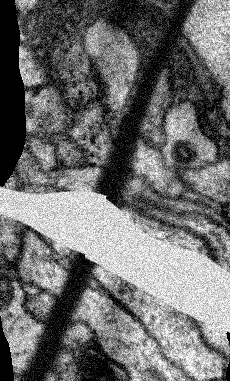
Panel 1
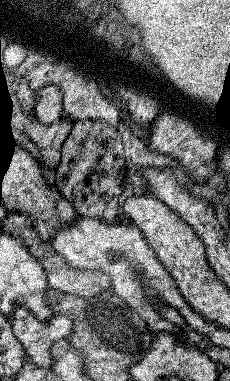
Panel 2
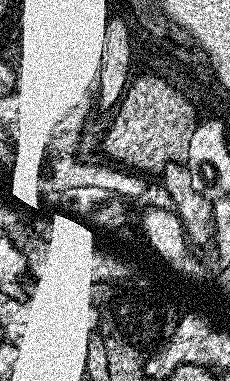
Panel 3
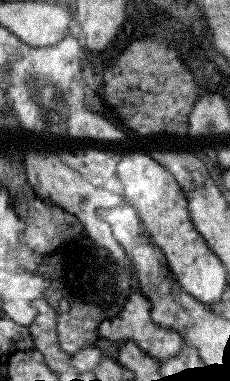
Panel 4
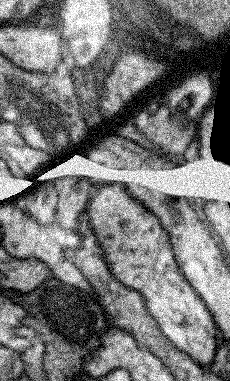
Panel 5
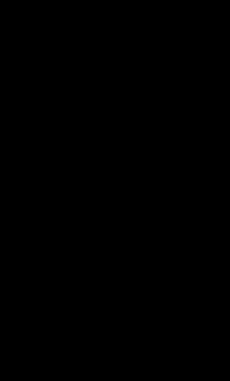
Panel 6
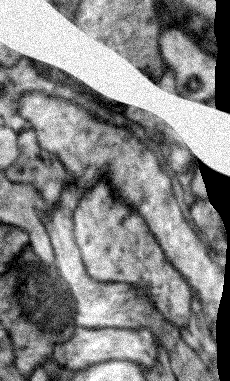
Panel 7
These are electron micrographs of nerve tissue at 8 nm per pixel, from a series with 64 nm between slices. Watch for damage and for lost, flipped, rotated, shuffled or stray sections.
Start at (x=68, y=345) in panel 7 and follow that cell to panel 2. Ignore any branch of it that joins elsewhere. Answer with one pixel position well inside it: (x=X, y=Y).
(x=167, y=358)

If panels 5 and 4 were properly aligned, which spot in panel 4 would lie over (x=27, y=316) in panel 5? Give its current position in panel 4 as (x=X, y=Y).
(x=36, y=281)

